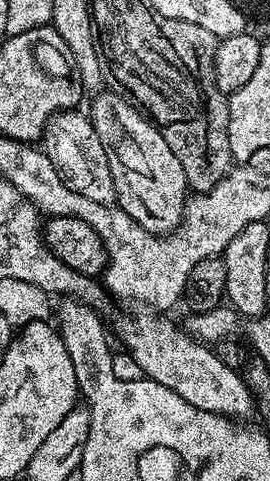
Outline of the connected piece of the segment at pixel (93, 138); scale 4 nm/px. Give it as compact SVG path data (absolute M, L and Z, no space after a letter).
M77 108L63 109L50 118L44 134L44 152L65 181L66 186L96 203L115 204L112 167L108 167L108 155L93 120Z

